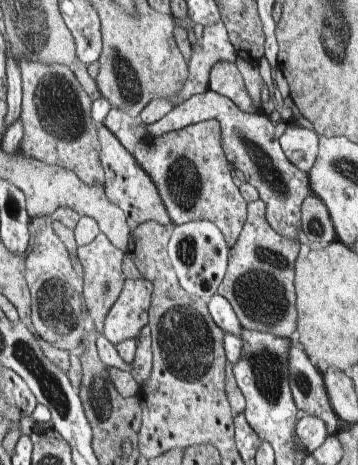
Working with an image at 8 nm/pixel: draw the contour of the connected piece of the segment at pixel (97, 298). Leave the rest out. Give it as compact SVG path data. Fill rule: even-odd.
M99 233L91 244L78 247L78 259L81 263L82 278L84 280L84 304L87 308L90 322L96 327L99 334L104 332L104 320L107 313L125 284L126 276L122 269L122 260L126 255L119 247L116 247L103 233Z

